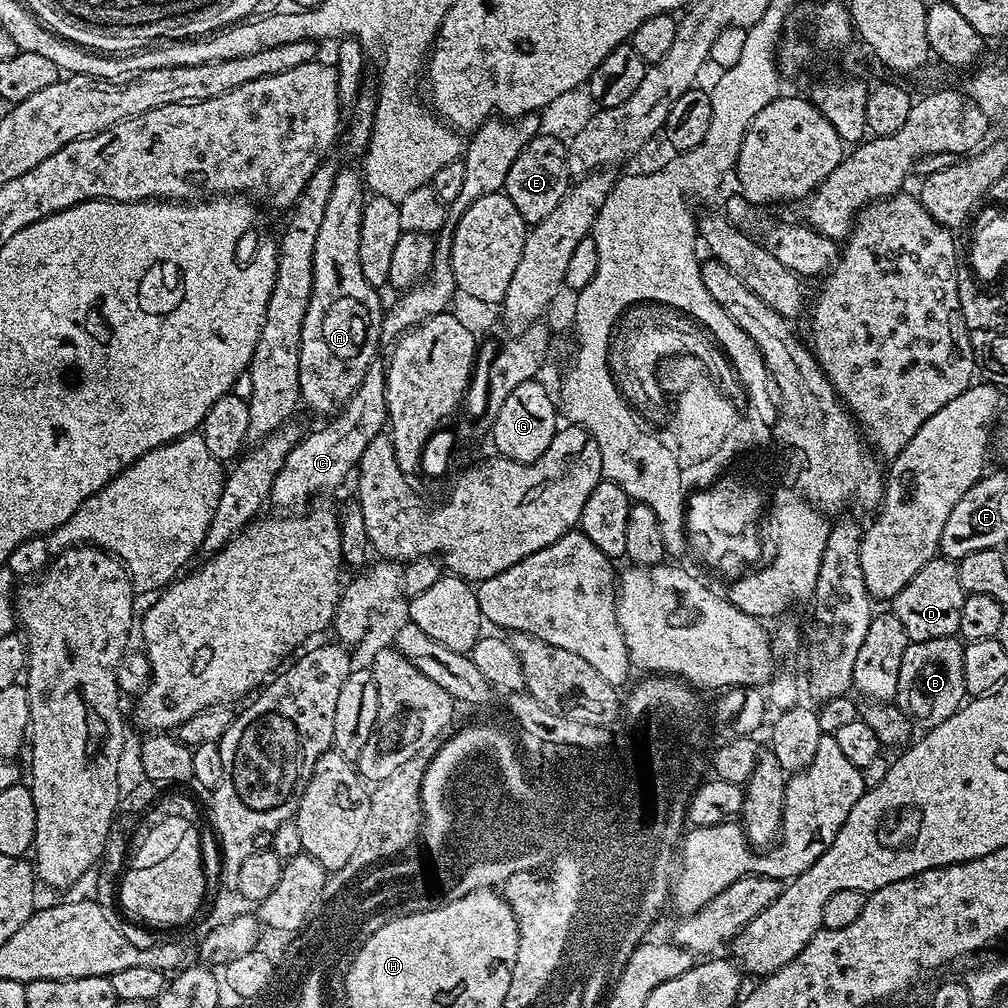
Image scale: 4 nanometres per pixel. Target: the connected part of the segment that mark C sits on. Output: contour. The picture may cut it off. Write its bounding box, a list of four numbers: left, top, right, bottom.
[270,362,388,510]

